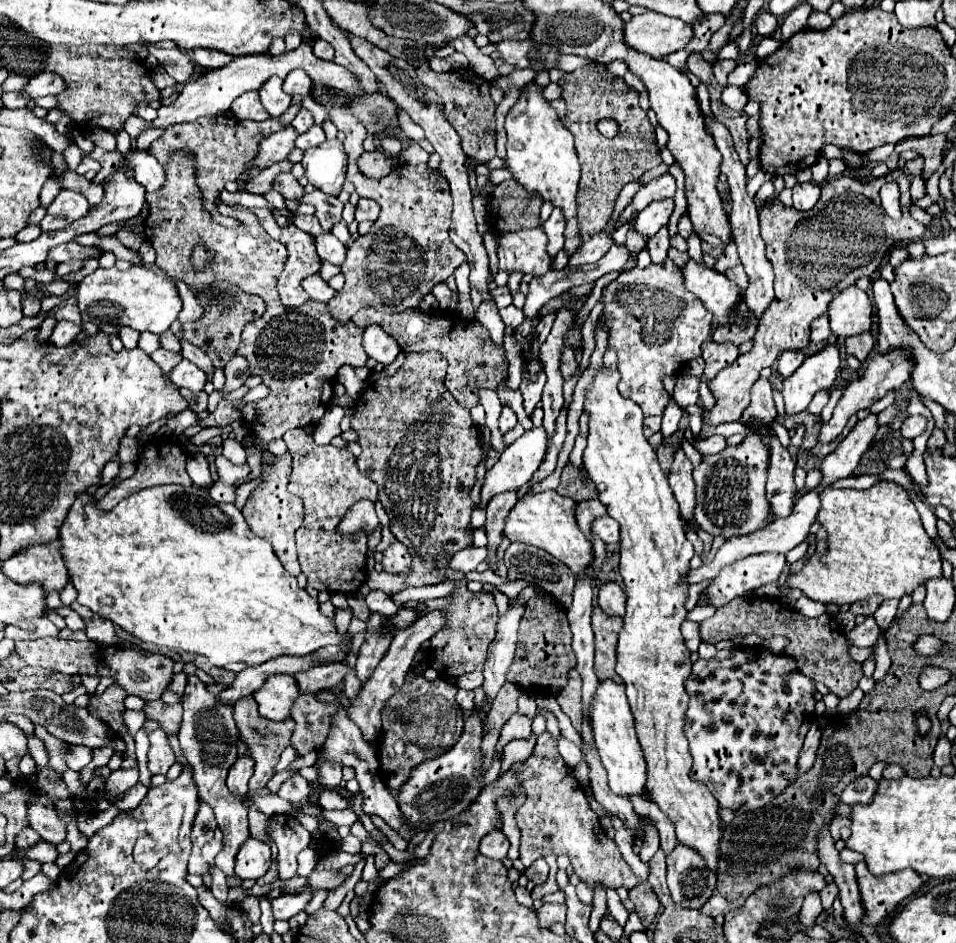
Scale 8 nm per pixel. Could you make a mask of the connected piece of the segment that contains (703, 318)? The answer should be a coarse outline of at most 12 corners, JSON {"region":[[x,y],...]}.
{"region":[[665,260],[603,290],[619,392],[645,416],[711,312]]}

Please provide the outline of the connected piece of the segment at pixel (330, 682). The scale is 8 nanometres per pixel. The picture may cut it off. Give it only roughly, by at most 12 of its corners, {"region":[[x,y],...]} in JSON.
{"region":[[347,664],[293,674],[299,692],[319,694],[343,682]]}

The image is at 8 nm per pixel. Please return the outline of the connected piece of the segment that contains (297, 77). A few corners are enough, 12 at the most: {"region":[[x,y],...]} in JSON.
{"region":[[289,72],[283,90],[289,96],[309,96],[311,78]]}

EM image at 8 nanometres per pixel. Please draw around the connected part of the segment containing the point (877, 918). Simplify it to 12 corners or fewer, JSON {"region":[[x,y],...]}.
{"region":[[855,864],[863,924],[883,922],[923,880],[903,870],[871,876]]}

